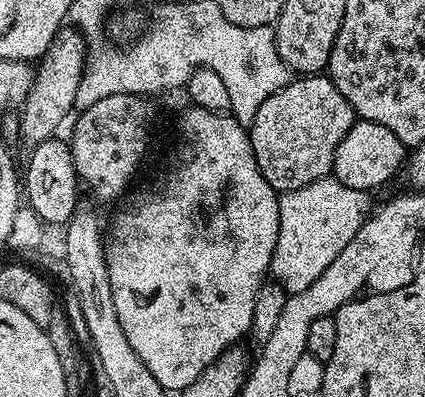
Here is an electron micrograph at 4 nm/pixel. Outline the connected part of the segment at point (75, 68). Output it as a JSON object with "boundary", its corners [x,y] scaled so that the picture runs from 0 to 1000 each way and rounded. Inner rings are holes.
{"boundary":[[[151,68],[125,98],[87,164],[73,232],[49,267],[54,297],[45,305],[45,335],[64,370],[94,365],[106,350],[132,343],[139,312],[169,292],[181,249],[181,219],[195,196],[195,166],[205,161],[198,91],[176,68]]]}

